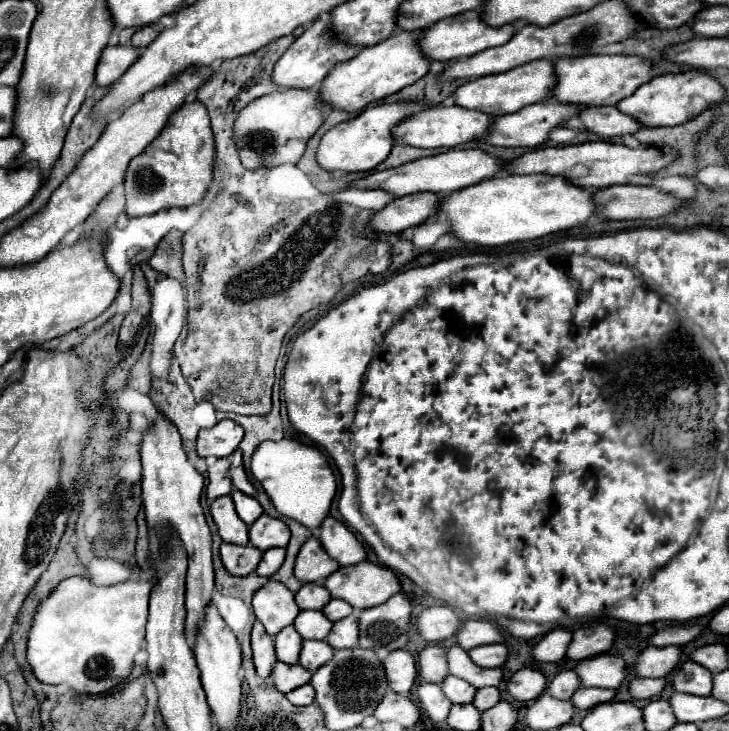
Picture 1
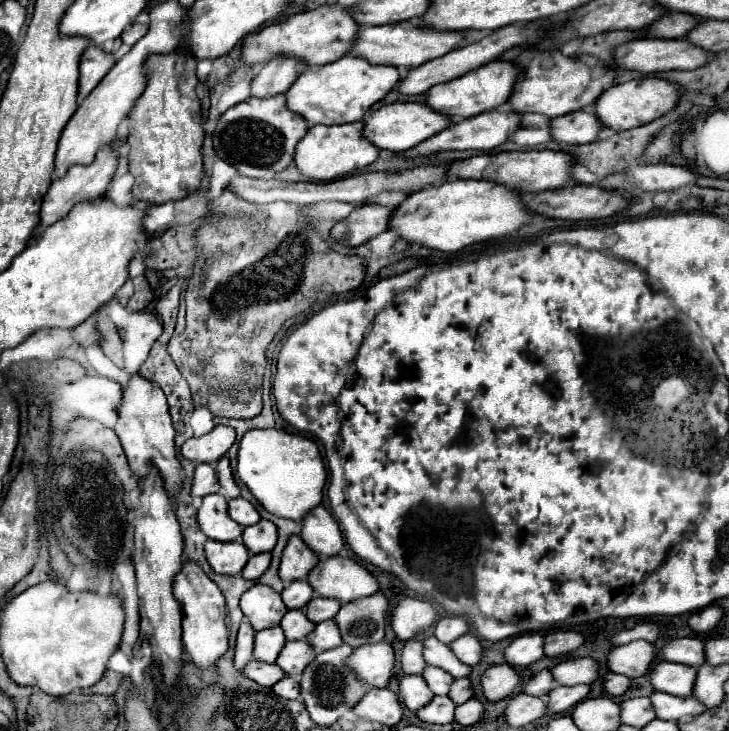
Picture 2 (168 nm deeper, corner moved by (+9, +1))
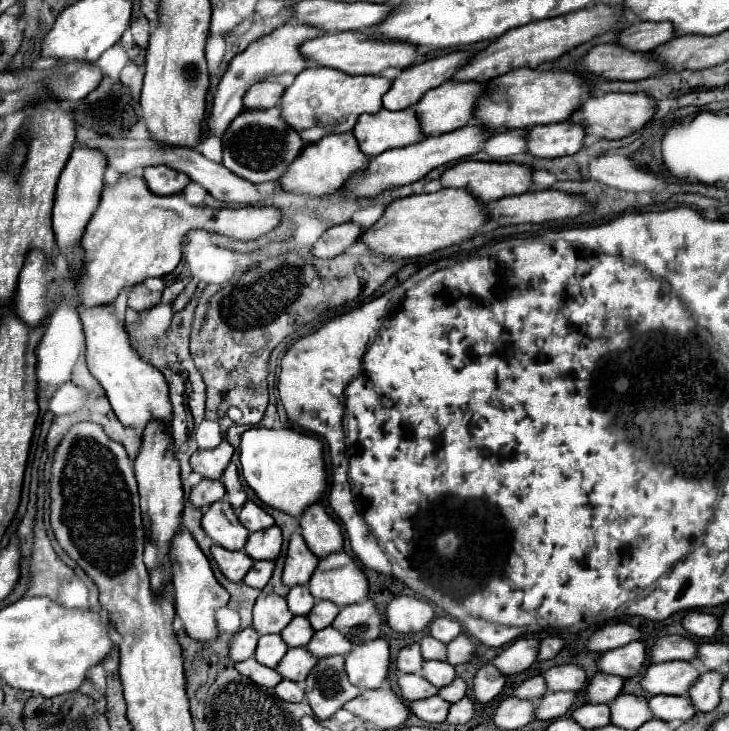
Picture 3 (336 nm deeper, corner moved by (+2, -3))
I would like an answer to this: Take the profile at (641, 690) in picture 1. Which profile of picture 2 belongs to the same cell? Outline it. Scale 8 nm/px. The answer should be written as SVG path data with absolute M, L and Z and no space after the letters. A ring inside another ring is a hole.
M607 672L605 678L603 678L603 690L609 694L609 696L623 696L625 690L629 688L629 678L627 676L621 676L621 674L613 674L613 672Z

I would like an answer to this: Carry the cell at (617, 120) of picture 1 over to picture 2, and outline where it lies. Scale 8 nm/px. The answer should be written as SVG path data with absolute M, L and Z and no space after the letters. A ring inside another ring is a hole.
M579 110L551 120L549 130L555 142L573 146L573 144L589 144L597 140L597 134L599 130L603 130L603 126L595 114Z

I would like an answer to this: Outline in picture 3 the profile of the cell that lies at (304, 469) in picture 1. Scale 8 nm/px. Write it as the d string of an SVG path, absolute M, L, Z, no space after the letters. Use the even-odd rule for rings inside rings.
M254 426L242 434L240 462L246 484L256 496L280 512L298 518L308 506L320 502L328 488L328 474L324 466L324 444L310 434L290 428L262 428Z

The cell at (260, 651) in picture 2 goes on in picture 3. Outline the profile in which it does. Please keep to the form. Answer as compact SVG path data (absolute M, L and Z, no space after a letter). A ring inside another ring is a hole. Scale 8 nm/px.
M266 634L266 636L260 636L258 640L256 660L268 668L276 668L282 656L286 654L286 650L288 650L288 644L282 640L280 634Z

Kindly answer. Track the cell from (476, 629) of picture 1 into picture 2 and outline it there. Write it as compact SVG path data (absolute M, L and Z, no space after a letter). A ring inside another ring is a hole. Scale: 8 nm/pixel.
M445 616L439 622L435 622L435 630L433 634L443 642L443 644L451 644L451 640L463 636L469 632L469 626L463 618L457 616Z

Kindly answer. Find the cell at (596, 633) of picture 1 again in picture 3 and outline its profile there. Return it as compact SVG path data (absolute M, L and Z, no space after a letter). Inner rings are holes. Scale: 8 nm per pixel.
M548 636L540 642L540 652L538 652L538 658L540 660L550 660L554 658L562 648L564 648L564 640L560 636Z

